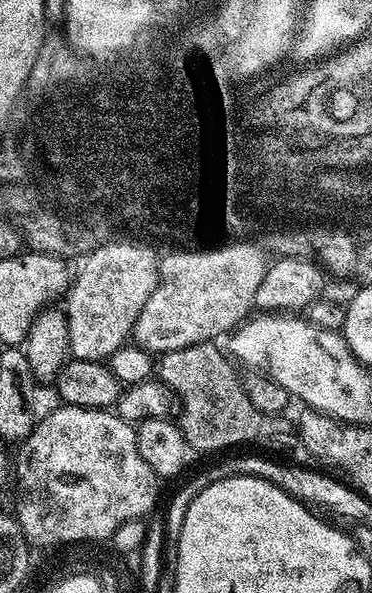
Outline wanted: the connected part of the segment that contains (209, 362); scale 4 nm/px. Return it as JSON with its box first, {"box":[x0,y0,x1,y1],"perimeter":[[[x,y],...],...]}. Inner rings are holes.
{"box":[158,341,295,452],"perimeter":[[[213,341],[199,342],[163,354],[158,362],[159,379],[170,386],[179,403],[182,402],[178,425],[189,447],[193,451],[214,452],[238,444],[293,435],[295,421],[284,414],[262,412],[250,400],[243,381],[238,380],[231,359],[226,354],[224,356],[216,345]]]}

